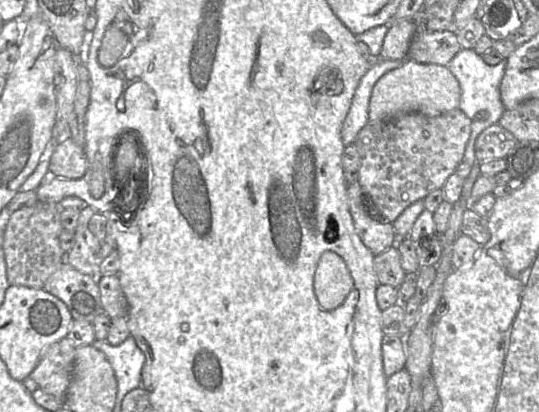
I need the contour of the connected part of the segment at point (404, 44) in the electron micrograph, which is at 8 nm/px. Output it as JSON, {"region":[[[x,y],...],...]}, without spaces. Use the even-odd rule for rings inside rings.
{"region":[[[394,20],[388,24],[380,54],[375,59],[405,60],[417,30],[412,20]]]}

